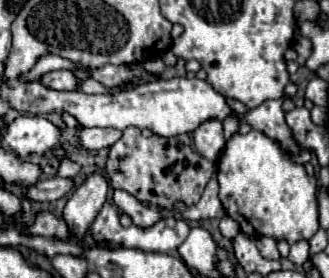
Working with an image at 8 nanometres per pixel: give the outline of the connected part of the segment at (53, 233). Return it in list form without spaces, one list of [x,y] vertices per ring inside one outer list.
[[[40,212],[34,218],[34,222],[24,228],[24,232],[36,234],[36,236],[46,236],[46,238],[60,238],[60,240],[70,240],[72,238],[66,222],[62,218],[56,218],[50,212]]]

